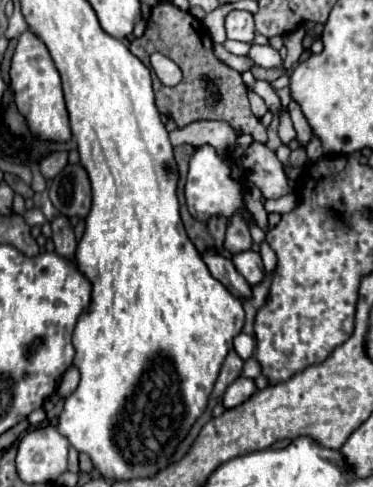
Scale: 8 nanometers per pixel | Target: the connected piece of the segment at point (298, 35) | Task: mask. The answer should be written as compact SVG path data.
M295 29L295 31L291 31L291 33L287 33L287 35L283 37L283 39L285 39L285 47L287 47L287 59L283 61L285 73L289 73L291 67L299 61L299 55L303 53L301 41L303 41L305 33L307 33L305 29Z

